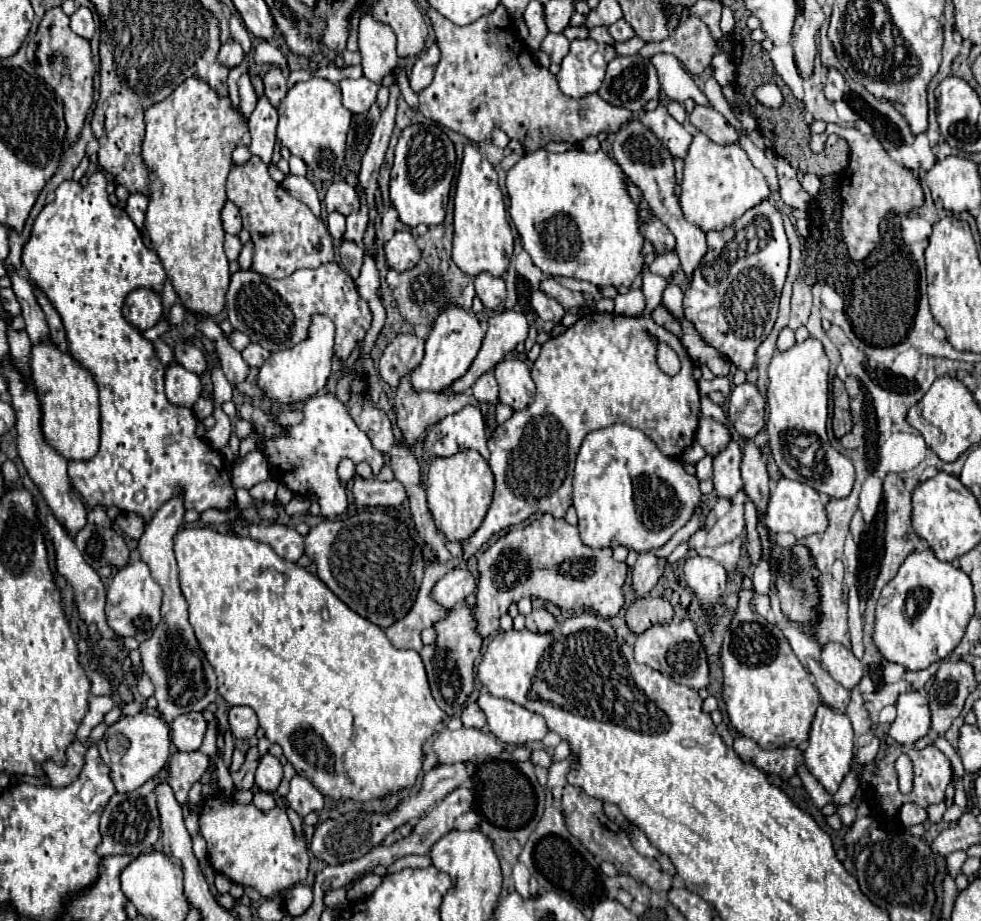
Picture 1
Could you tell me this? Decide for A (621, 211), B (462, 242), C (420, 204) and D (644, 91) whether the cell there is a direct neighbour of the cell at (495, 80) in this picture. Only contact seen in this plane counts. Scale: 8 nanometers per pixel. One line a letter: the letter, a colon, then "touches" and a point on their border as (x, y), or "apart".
A: touches (532, 152)
B: touches (475, 145)
C: touches (436, 123)
D: touches (615, 104)

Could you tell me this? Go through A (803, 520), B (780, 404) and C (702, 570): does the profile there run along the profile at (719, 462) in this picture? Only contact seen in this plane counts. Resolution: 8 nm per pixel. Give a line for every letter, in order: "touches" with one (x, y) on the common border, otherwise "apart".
A: apart
B: apart
C: apart

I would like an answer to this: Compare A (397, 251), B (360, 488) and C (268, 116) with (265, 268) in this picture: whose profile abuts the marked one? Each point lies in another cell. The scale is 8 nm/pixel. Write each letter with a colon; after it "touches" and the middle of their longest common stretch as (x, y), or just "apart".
A: apart
B: apart
C: touches (267, 168)

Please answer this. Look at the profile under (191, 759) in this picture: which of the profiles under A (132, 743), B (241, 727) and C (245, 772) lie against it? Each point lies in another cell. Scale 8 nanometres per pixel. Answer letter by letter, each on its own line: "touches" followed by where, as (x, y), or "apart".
A: touches (168, 758)
B: apart
C: apart

